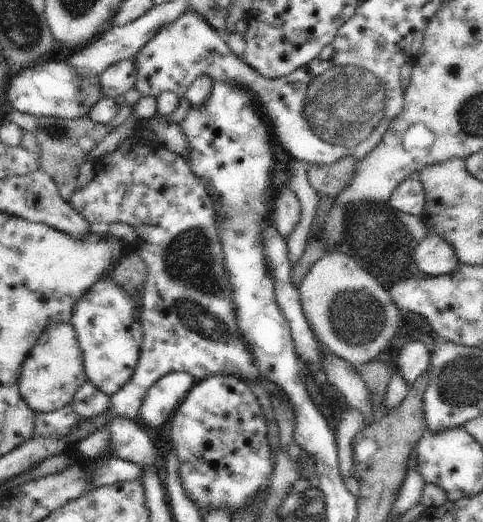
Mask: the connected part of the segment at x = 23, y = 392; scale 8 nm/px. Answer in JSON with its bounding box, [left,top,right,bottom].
[18,321,87,413]

